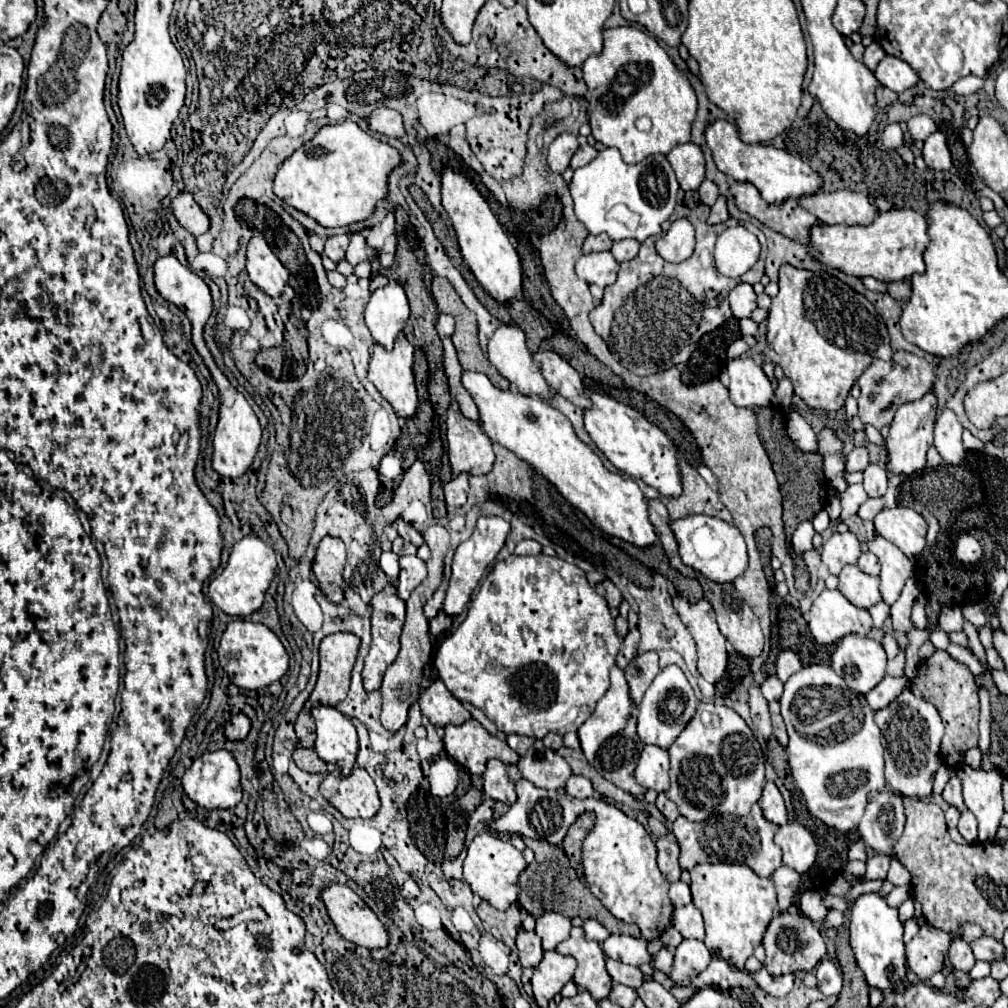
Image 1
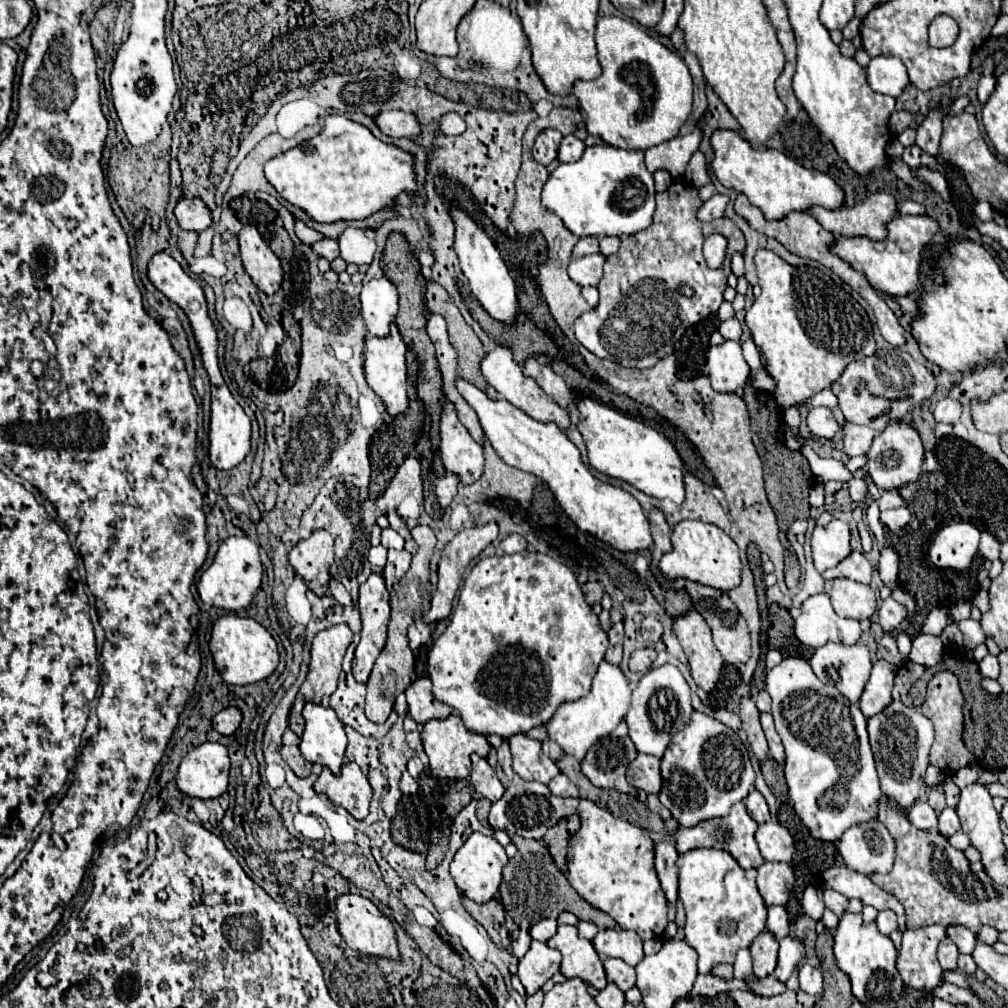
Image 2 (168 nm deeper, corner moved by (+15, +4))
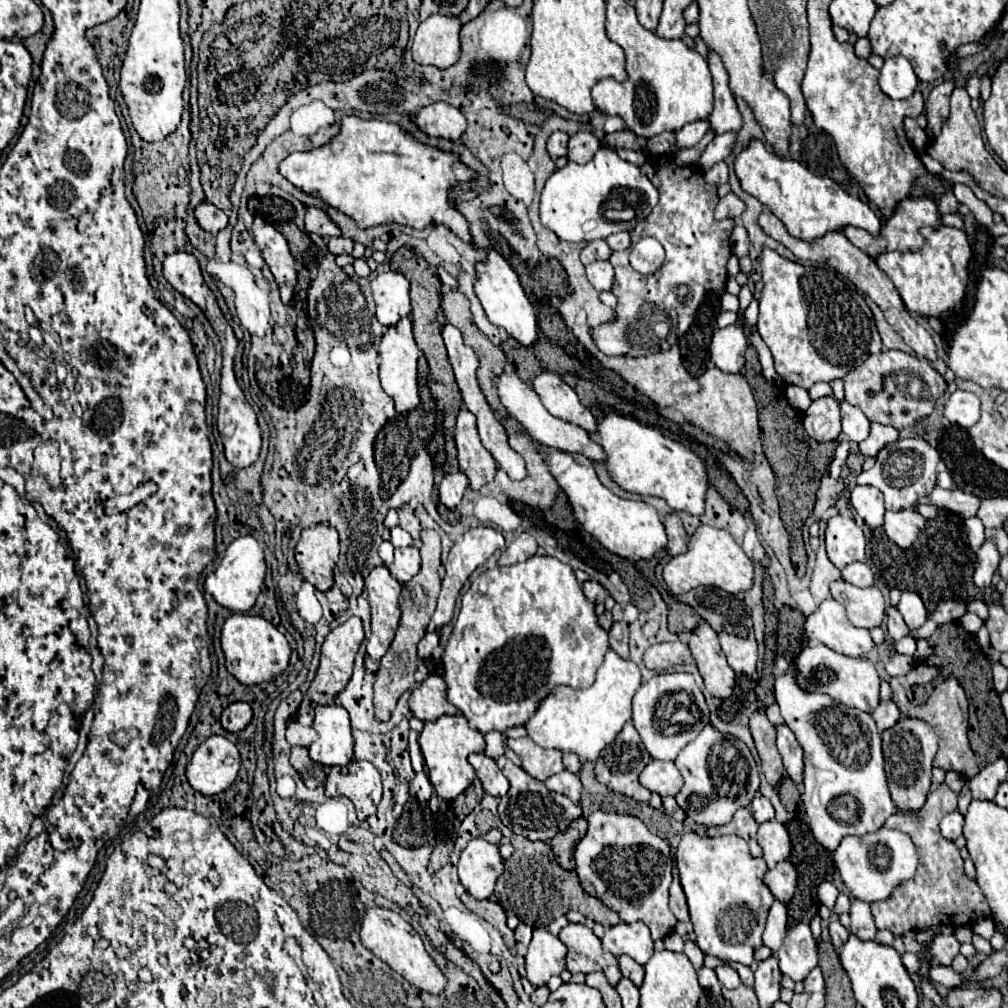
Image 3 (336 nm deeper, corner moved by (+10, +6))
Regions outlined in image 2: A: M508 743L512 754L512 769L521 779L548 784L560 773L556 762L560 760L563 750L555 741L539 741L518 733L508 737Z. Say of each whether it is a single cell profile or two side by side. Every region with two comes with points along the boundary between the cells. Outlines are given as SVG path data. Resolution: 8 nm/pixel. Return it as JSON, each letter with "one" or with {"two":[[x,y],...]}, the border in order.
{"A":{"two":[[542,741],[541,750],[555,762]]}}

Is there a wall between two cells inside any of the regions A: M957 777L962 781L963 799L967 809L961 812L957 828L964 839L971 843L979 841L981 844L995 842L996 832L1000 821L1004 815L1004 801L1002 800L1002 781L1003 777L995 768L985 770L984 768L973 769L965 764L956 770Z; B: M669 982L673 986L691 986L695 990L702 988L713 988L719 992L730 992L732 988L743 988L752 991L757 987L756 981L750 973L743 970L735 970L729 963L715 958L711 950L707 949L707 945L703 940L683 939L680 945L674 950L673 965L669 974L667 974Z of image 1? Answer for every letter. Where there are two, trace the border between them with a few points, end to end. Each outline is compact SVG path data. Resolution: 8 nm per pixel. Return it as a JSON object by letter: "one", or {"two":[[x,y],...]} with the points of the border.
{"A":{"two":[[968,808],[976,820],[978,840]]},"B":{"two":[[713,956],[707,967],[689,983],[690,985]]}}

